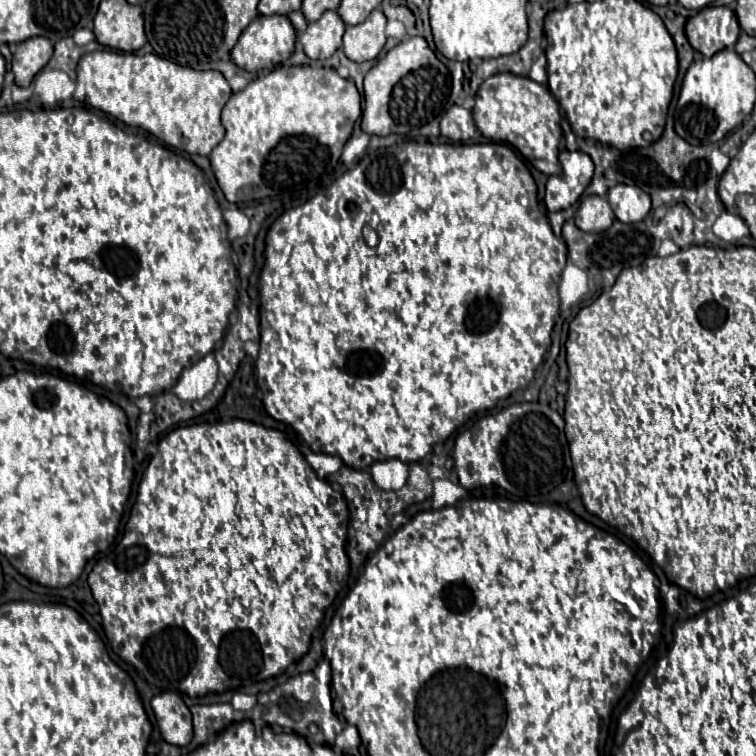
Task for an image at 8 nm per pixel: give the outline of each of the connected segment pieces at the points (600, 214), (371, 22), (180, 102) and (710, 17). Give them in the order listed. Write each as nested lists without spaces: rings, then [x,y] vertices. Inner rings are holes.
[[[587,195],[577,213],[575,213],[575,225],[585,233],[599,233],[611,227],[615,215],[605,197],[599,195]]]
[[[381,9],[371,11],[363,23],[349,25],[343,35],[343,53],[357,63],[375,59],[385,45],[385,25],[387,17]]]
[[[93,51],[81,57],[77,65],[77,91],[75,99],[91,105],[127,125],[141,127],[155,137],[159,137],[163,143],[181,149],[185,153],[197,153],[197,155],[209,155],[213,147],[223,139],[223,125],[221,125],[221,109],[231,97],[231,89],[227,79],[219,71],[195,71],[191,67],[177,65],[173,61],[167,61],[159,55],[147,53],[147,55],[135,55],[135,53],[119,53],[119,51]]]
[[[725,5],[703,7],[687,21],[687,39],[703,57],[713,57],[721,49],[731,49],[739,37],[735,11]]]

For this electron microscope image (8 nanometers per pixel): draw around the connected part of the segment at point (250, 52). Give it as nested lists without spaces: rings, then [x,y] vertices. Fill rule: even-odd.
[[[257,15],[247,25],[247,29],[241,33],[237,45],[231,49],[231,59],[243,71],[271,69],[289,59],[289,55],[293,53],[293,47],[295,47],[295,39],[297,39],[297,33],[285,15],[271,15],[271,17]]]

